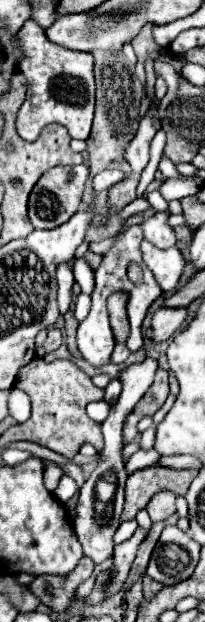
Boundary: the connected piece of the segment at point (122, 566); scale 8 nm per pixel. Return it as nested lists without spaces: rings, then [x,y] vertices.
[[[138,528],[132,538],[128,538],[128,540],[114,546],[114,566],[112,566],[114,582],[110,584],[108,594],[116,594],[122,588],[122,584],[124,584],[124,580],[128,576],[128,570],[132,566],[132,560],[136,556],[136,550],[138,550],[140,542],[144,540],[144,536],[146,536],[144,528]]]

